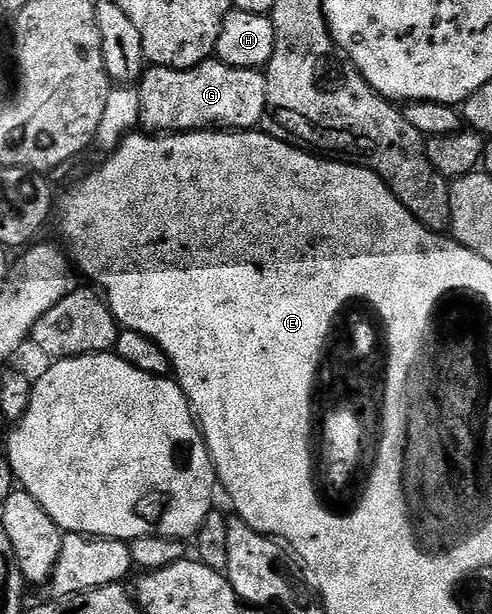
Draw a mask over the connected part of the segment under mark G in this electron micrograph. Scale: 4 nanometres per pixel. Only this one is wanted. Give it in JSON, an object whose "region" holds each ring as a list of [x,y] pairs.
{"region":[[[217,57],[178,71],[148,66],[137,83],[139,127],[157,135],[185,131],[249,131],[258,128],[267,112],[267,77],[254,67],[234,67]]]}

